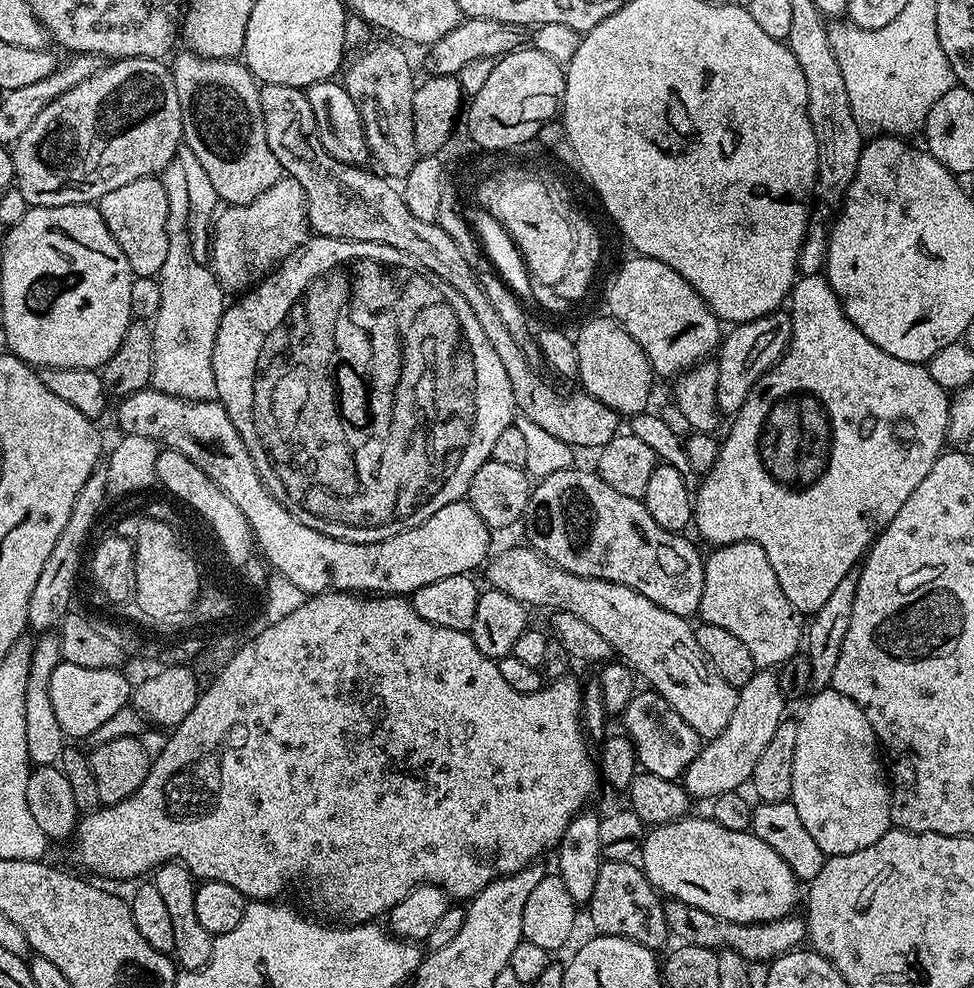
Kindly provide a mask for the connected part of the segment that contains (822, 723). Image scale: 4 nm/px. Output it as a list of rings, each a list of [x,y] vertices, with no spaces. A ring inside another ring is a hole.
[[[830,686],[813,691],[808,702],[804,713],[798,716],[798,742],[794,742],[794,782],[790,802],[798,810],[806,830],[810,830],[825,857],[866,850],[866,846],[874,846],[874,842],[878,842],[878,838],[893,827],[890,784],[886,779],[885,765],[880,765],[882,752],[872,723],[853,700],[846,698],[846,694],[838,694]]]

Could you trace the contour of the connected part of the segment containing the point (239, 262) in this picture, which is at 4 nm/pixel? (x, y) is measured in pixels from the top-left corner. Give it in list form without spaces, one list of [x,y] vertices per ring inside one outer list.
[[[282,178],[270,190],[258,194],[249,204],[233,204],[216,220],[216,233],[212,236],[212,260],[210,267],[220,287],[228,294],[240,294],[257,285],[273,268],[290,253],[296,251],[310,236],[306,193],[297,180]]]

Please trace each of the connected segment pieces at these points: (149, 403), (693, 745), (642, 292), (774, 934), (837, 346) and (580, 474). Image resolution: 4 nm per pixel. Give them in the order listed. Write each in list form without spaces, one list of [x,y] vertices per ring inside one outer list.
[[[149,386],[141,392],[123,397],[117,404],[120,404],[116,408],[116,420],[121,428],[119,431],[130,436],[150,438],[165,449],[190,458],[190,462],[194,462],[194,466],[201,468],[224,491],[226,498],[230,498],[230,502],[238,506],[238,510],[251,526],[253,537],[258,541],[259,547],[260,544],[264,547],[269,562],[276,567],[273,569],[279,575],[290,578],[290,582],[297,584],[306,594],[334,591],[407,597],[430,582],[438,582],[438,578],[475,573],[475,568],[480,563],[481,567],[489,559],[488,547],[492,544],[493,533],[488,524],[482,522],[478,510],[474,510],[474,506],[469,504],[467,499],[450,502],[450,506],[442,506],[442,510],[430,514],[426,522],[378,542],[359,544],[330,538],[318,530],[310,530],[310,526],[302,526],[302,522],[298,522],[298,518],[294,518],[294,514],[287,512],[282,502],[278,502],[278,498],[270,494],[238,430],[234,430],[234,422],[230,422],[230,414],[226,414],[219,400],[184,400],[181,396],[171,396]]]
[[[637,691],[630,706],[622,713],[622,720],[623,731],[636,748],[639,767],[650,774],[658,774],[663,780],[679,781],[701,750],[702,737],[657,692]]]
[[[639,254],[629,257],[608,284],[607,311],[642,346],[653,373],[657,377],[675,378],[701,360],[709,359],[720,347],[720,317],[713,314],[698,290],[678,270],[670,270],[666,262]]]
[[[665,899],[663,906],[669,933],[675,939],[677,936],[680,944],[706,946],[713,950],[729,948],[742,954],[742,958],[749,962],[771,962],[778,956],[799,949],[805,943],[808,934],[805,917],[799,914],[767,920],[761,924],[729,924],[728,921],[719,920],[714,914],[706,914],[706,910],[698,910],[681,900]]]
[[[819,274],[812,276],[801,275],[797,279],[790,297],[790,315],[792,317],[792,341],[788,343],[787,350],[780,357],[780,361],[771,368],[766,374],[762,374],[762,378],[750,390],[750,394],[746,398],[746,402],[742,406],[742,410],[738,410],[734,419],[731,421],[732,429],[728,432],[728,437],[723,437],[720,453],[714,462],[714,466],[703,477],[704,480],[700,484],[700,489],[694,492],[694,528],[697,528],[712,546],[721,546],[732,543],[740,543],[743,540],[749,540],[750,543],[757,543],[758,546],[766,552],[766,557],[770,560],[774,572],[778,576],[778,583],[782,586],[782,591],[789,598],[790,602],[801,614],[811,614],[822,610],[822,605],[830,599],[830,593],[837,588],[838,582],[842,582],[842,578],[846,578],[846,574],[850,574],[861,563],[862,557],[872,546],[872,541],[884,531],[885,526],[894,518],[894,514],[898,514],[898,510],[902,510],[902,502],[906,502],[906,498],[910,498],[910,494],[914,494],[918,482],[922,482],[922,478],[926,478],[926,474],[930,474],[930,466],[934,466],[934,462],[945,451],[946,441],[948,440],[948,405],[950,403],[949,393],[942,386],[938,386],[938,382],[934,382],[934,378],[930,378],[927,367],[922,364],[911,364],[910,362],[902,362],[898,358],[894,358],[890,354],[886,354],[886,350],[882,350],[878,346],[874,346],[874,342],[870,342],[870,338],[866,338],[866,334],[862,334],[862,330],[858,330],[858,326],[854,326],[854,322],[850,322],[850,318],[844,312],[842,302],[838,298],[838,294],[834,294],[834,290],[830,286],[827,275]]]
[[[573,466],[558,470],[558,474],[545,476],[537,484],[540,485],[531,489],[528,498],[527,543],[551,564],[557,564],[559,568],[565,568],[570,574],[578,574],[582,578],[598,578],[630,586],[630,590],[646,594],[650,602],[662,606],[662,610],[670,610],[670,614],[692,618],[692,615],[695,617],[699,613],[705,557],[687,540],[687,535],[658,526],[658,522],[650,518],[650,510],[646,510],[643,500],[618,494],[618,490],[614,490],[614,486],[606,486],[606,482],[602,482],[602,478],[594,470],[588,469],[587,472],[584,468]]]

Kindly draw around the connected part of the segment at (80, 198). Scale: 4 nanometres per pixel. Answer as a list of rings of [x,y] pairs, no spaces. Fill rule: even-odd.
[[[128,56],[124,60],[113,59],[105,63],[100,70],[78,86],[66,90],[60,97],[55,98],[27,127],[15,144],[11,145],[12,165],[14,166],[14,187],[22,190],[26,202],[33,208],[45,208],[46,206],[70,206],[71,204],[90,204],[98,202],[110,190],[118,190],[118,186],[126,186],[126,182],[134,182],[143,176],[156,176],[164,171],[165,166],[171,160],[177,159],[179,148],[182,148],[184,127],[182,126],[182,110],[178,106],[178,90],[174,90],[174,78],[171,67],[163,59],[147,60],[137,56]]]

